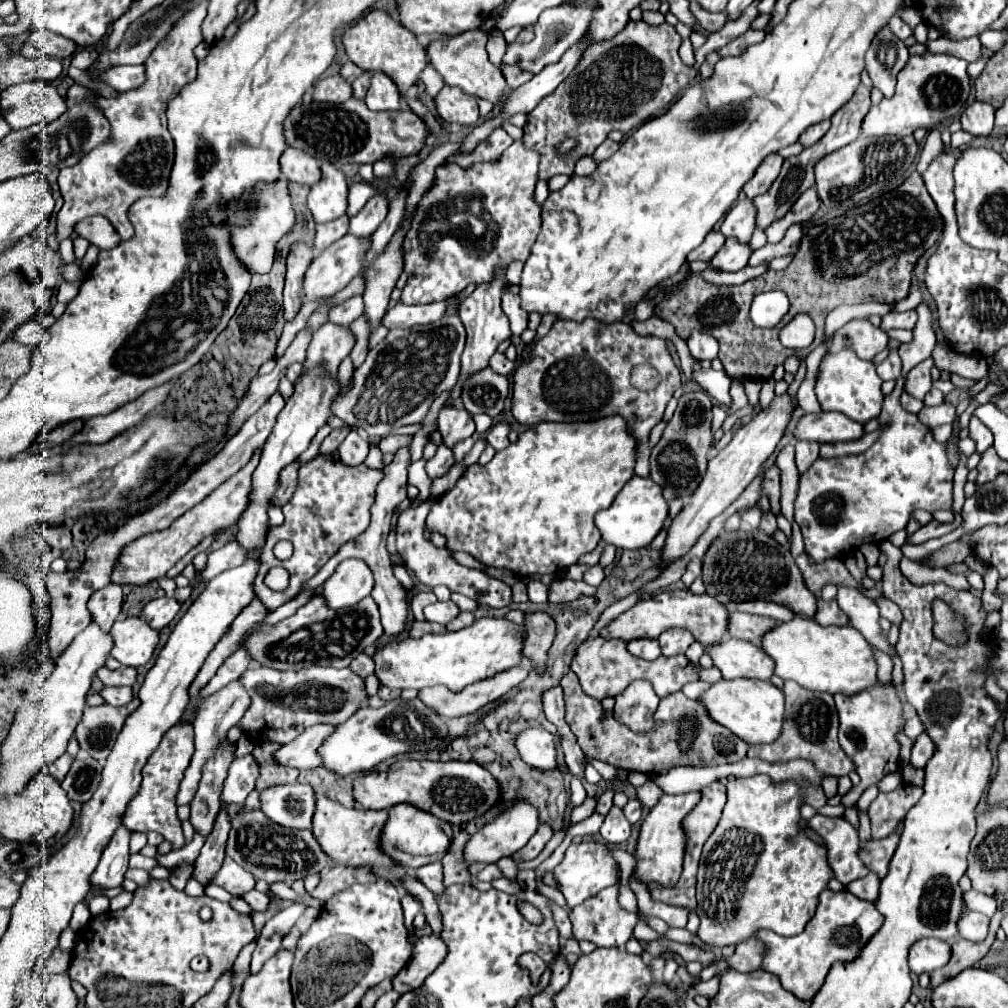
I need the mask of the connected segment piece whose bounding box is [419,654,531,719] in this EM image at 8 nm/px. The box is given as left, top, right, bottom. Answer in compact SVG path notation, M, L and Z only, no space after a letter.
M522 654L521 665L519 665L517 669L507 669L503 671L503 673L497 673L497 675L485 679L485 681L477 681L477 683L473 683L473 685L467 685L461 693L453 693L453 691L449 691L445 685L435 685L435 687L429 687L429 689L421 689L421 691L419 691L419 699L421 699L425 705L429 705L431 709L437 709L437 713L441 713L441 717L445 717L445 719L447 719L447 717L469 715L469 713L475 713L475 711L479 711L481 707L489 705L489 703L499 701L507 691L511 691L511 689L517 687L523 679L527 679L529 671L531 671L531 661Z

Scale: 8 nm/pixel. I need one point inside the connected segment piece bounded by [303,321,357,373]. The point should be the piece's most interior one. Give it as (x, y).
(331, 342)

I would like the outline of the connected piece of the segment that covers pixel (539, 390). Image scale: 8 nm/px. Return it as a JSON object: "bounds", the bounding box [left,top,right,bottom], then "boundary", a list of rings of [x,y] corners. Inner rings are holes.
{"bounds":[511,317,681,445],"boundary":[[[593,317],[585,321],[559,319],[545,337],[533,339],[527,361],[521,361],[513,375],[511,413],[517,423],[533,427],[543,421],[589,421],[619,413],[629,421],[633,437],[639,445],[647,443],[649,431],[663,419],[665,407],[675,389],[681,387],[681,373],[673,363],[667,343],[653,335],[637,335],[631,325],[603,323]]]}

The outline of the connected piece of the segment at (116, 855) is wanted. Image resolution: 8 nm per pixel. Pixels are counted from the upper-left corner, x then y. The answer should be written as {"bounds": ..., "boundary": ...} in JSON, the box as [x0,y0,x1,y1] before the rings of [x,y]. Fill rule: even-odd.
{"bounds":[83,825,131,905],"boundary":[[[121,825],[121,829],[117,829],[117,833],[111,837],[107,849],[101,855],[99,867],[89,879],[91,887],[83,899],[85,905],[89,905],[89,901],[97,897],[99,891],[123,885],[125,871],[129,869],[129,835],[131,833]]]}

